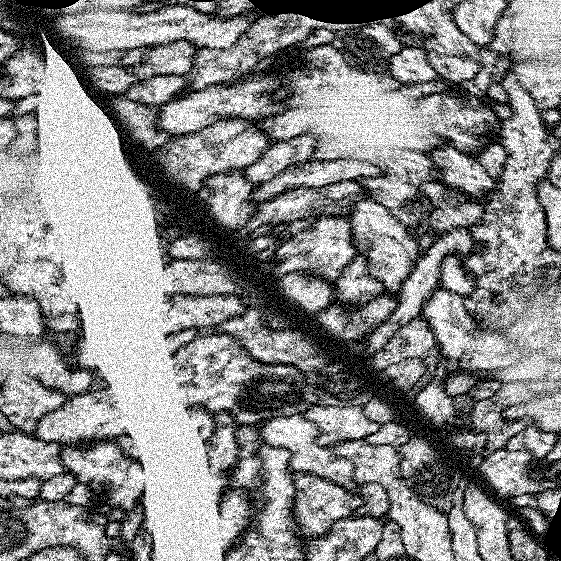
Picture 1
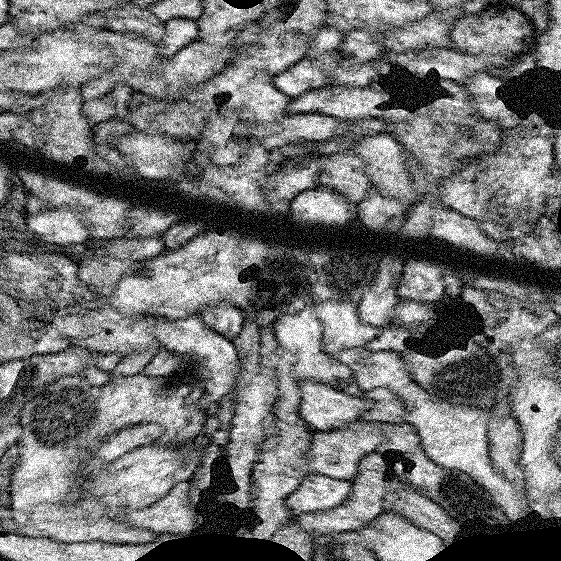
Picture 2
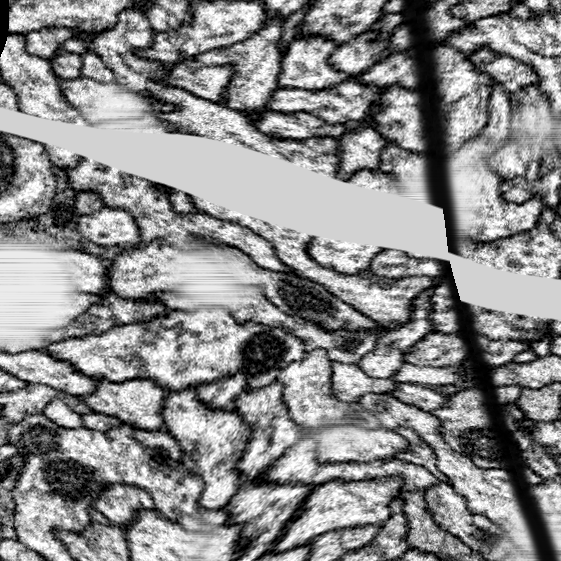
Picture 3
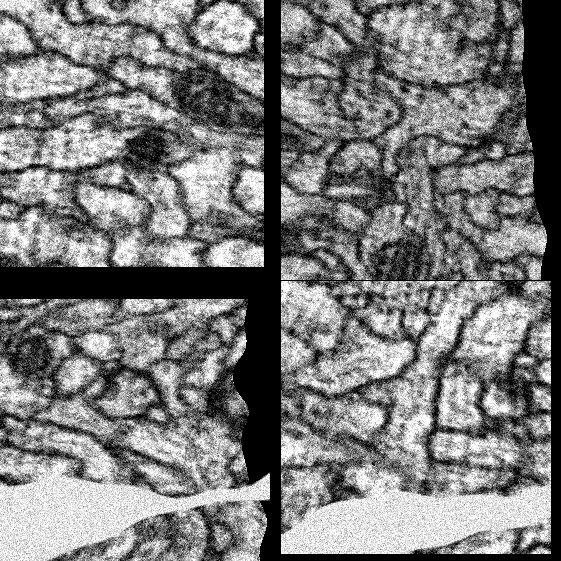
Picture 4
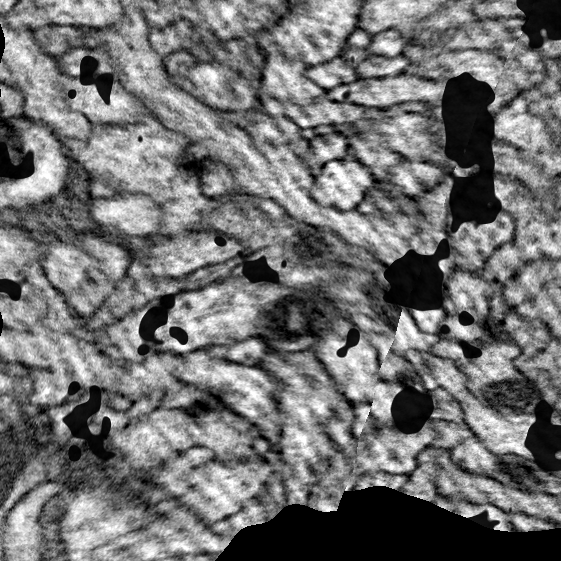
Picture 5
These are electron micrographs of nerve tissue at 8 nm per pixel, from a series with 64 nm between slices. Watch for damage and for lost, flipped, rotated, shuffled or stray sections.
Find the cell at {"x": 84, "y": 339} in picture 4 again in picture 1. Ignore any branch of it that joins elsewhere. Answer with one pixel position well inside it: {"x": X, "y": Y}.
{"x": 450, "y": 68}

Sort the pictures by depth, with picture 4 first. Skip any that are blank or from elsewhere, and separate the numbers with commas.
4, 3, 5, 2, 1

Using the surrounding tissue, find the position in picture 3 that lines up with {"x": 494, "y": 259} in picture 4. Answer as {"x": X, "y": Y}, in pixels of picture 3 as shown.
{"x": 560, "y": 451}

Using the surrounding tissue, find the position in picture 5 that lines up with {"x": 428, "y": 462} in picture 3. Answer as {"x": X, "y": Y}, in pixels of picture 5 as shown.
{"x": 457, "y": 418}

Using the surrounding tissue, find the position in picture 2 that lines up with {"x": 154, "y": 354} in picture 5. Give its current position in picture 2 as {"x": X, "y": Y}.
{"x": 145, "y": 320}

